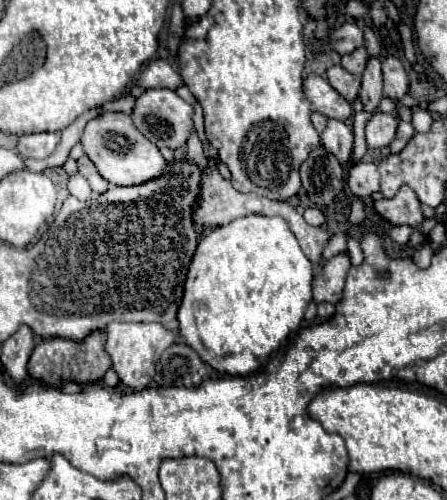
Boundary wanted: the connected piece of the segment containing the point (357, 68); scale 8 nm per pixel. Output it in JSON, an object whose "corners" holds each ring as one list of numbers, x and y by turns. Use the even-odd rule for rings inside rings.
{"corners":[[361,47,361,49,355,49,355,51,349,53,349,55,343,55,341,65,343,65,349,73,361,77,363,71,365,71,365,67,367,67,367,59,369,59,369,53,365,51,365,47]]}

